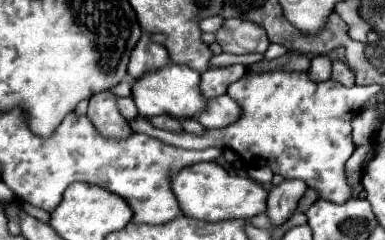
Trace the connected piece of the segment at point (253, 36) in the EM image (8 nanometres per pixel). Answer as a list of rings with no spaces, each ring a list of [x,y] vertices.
[[[240,17],[226,19],[224,27],[216,33],[216,41],[226,53],[264,53],[270,45],[264,29]]]

